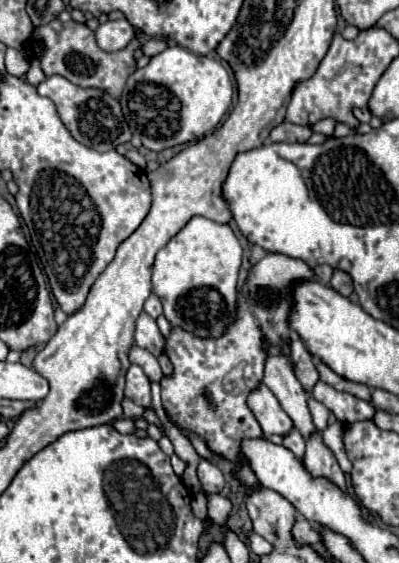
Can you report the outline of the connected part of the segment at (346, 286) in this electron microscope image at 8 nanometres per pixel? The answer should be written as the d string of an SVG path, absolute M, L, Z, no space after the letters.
M334 271L332 281L330 281L330 287L332 287L334 291L338 291L340 295L344 295L344 297L350 297L350 293L354 291L354 289L352 289L352 279L350 279L350 275L344 273L344 271Z

